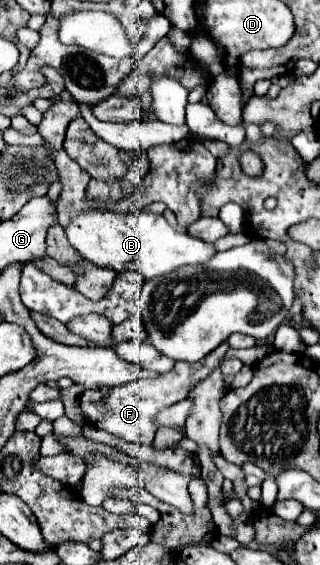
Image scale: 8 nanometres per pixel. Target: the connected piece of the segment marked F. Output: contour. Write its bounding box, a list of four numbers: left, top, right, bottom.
[79,342,229,446]

